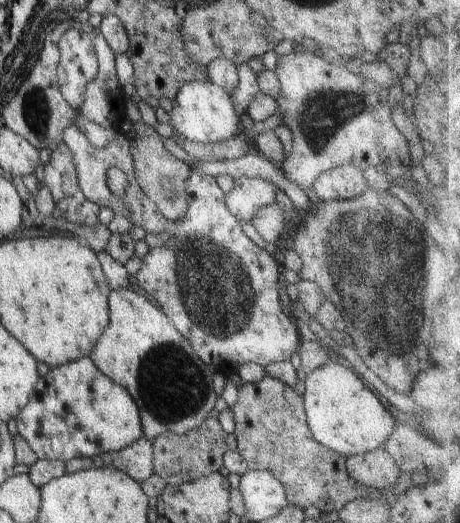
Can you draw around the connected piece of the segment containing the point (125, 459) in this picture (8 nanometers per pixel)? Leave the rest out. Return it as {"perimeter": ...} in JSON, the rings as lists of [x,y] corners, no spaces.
{"perimeter":[[[143,436],[119,451],[105,452],[100,456],[93,456],[91,459],[95,467],[110,467],[121,470],[139,483],[154,473],[152,441]]]}

